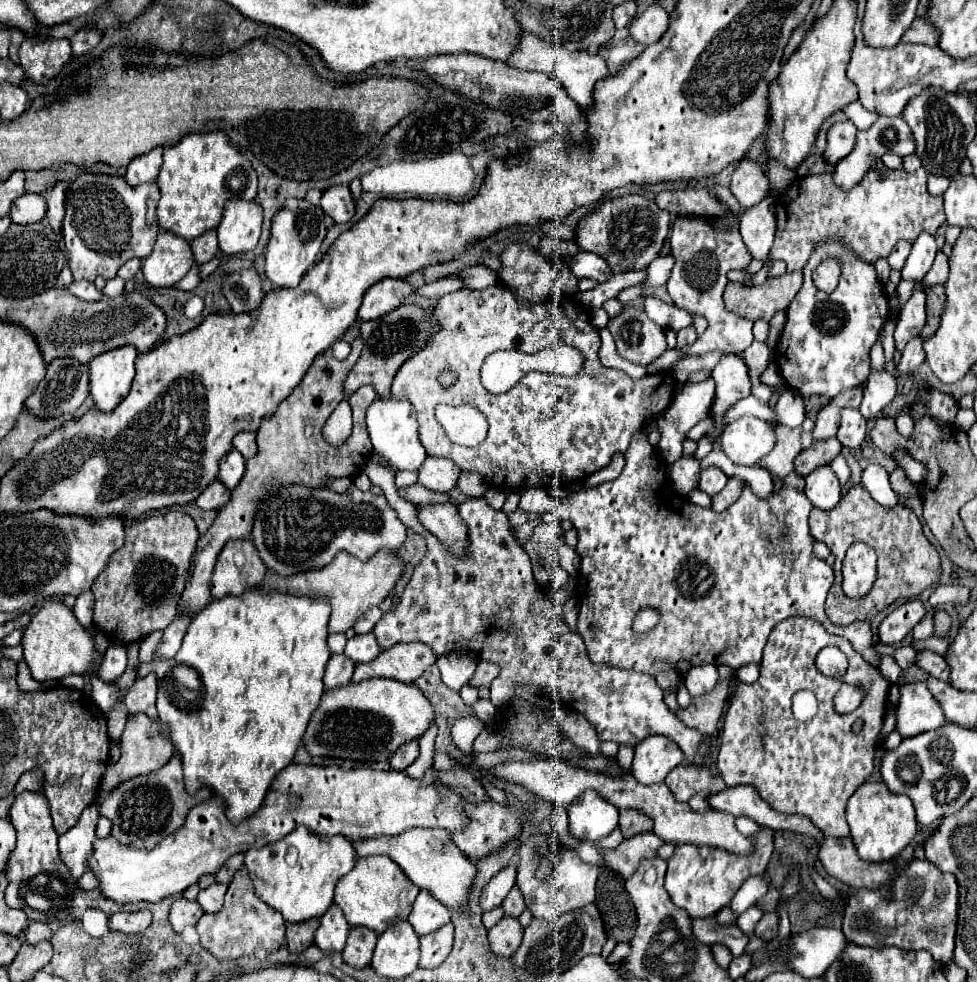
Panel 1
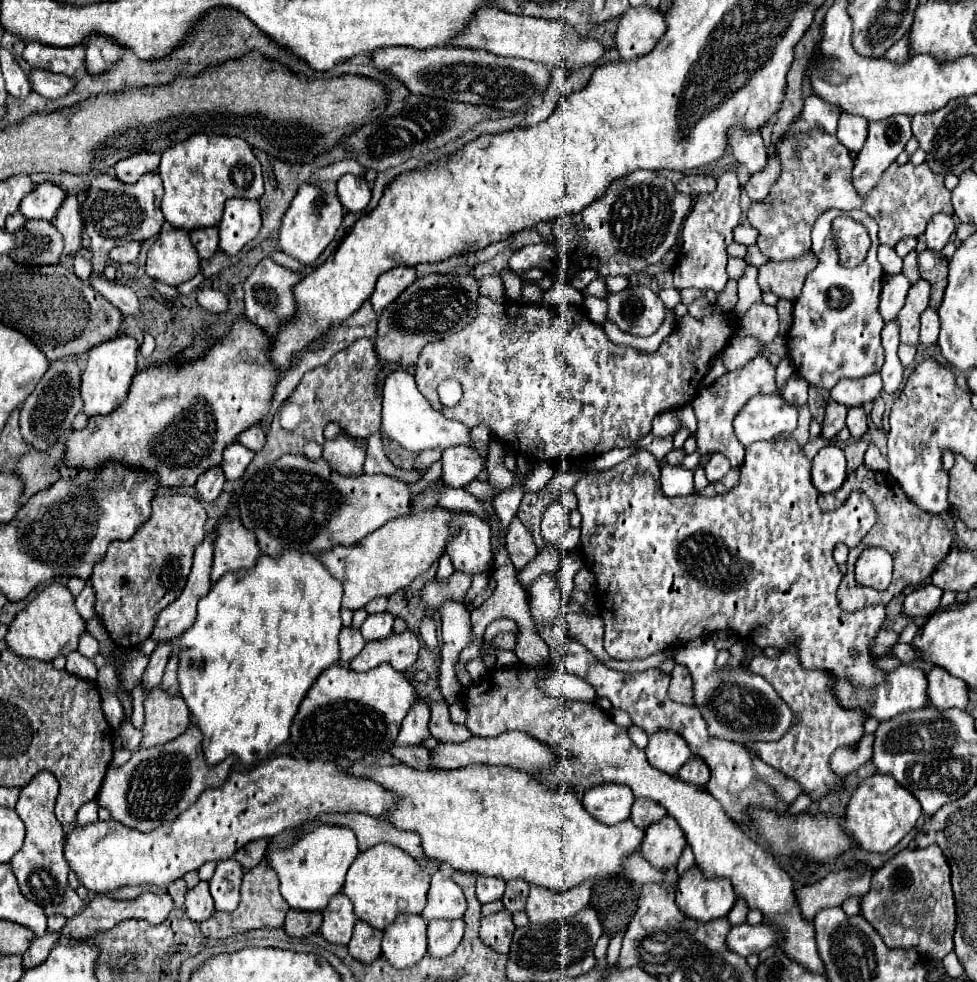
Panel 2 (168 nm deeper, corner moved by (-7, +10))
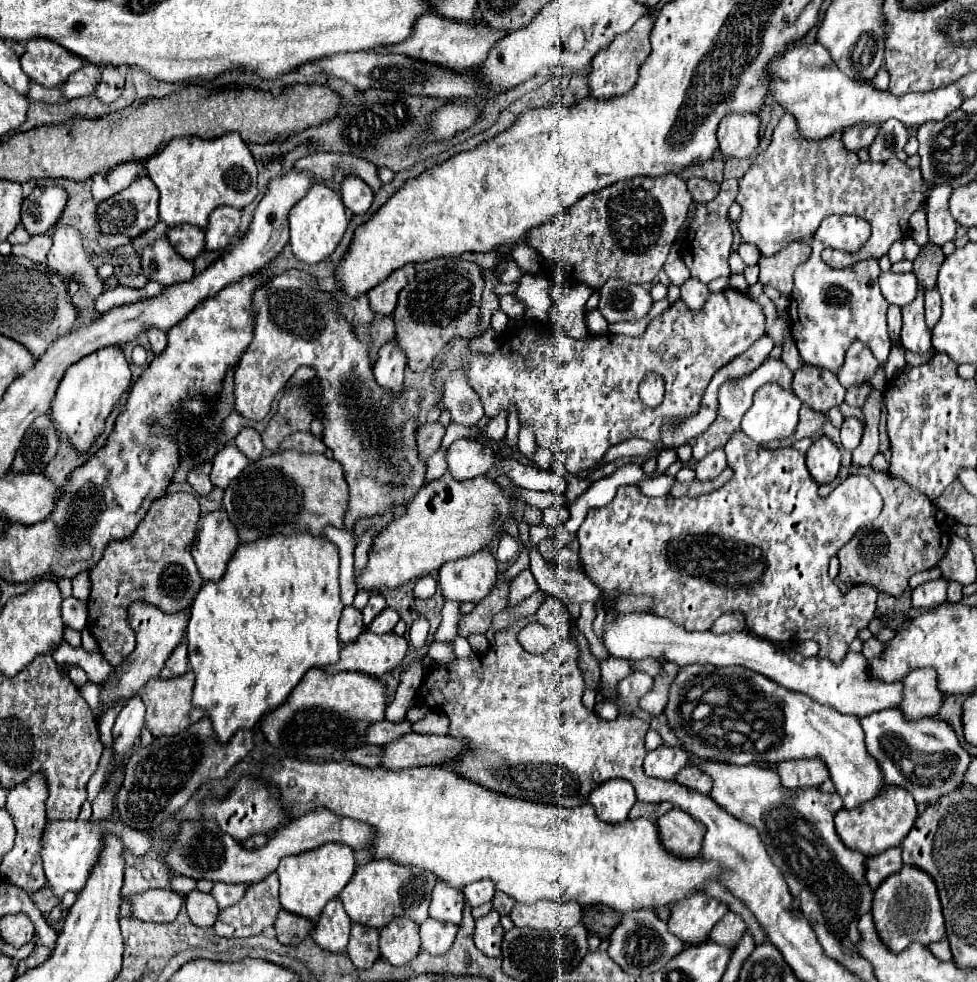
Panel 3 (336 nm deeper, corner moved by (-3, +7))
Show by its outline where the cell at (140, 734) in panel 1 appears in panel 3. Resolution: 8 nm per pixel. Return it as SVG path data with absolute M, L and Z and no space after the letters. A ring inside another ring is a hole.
M192 672L168 680L164 678L148 680L148 684L142 688L142 702L146 704L146 728L152 732L152 736L174 736L176 732L186 730L204 716L204 710L194 708L192 704L192 688L194 688Z

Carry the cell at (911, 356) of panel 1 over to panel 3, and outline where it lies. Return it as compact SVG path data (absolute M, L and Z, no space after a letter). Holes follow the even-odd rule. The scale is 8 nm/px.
M938 288L924 290L924 298L926 298L926 324L930 328L934 328L936 322L940 320L940 292L938 292Z

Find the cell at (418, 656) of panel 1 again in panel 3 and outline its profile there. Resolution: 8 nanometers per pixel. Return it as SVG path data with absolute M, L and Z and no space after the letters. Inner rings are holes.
M364 630L354 642L340 644L340 660L326 666L324 672L338 674L350 670L378 678L402 662L406 648L406 640L394 632L374 634Z

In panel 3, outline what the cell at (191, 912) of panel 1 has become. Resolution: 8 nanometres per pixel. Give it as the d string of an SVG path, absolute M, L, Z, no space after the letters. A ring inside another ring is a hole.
M192 890L188 892L186 896L186 910L188 910L188 916L192 920L192 924L196 926L212 926L216 922L216 916L218 916L218 902L214 900L212 894L204 894L200 890Z

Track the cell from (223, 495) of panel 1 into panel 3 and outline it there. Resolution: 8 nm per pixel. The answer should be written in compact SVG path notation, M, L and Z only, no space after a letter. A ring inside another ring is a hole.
M202 462L202 464L194 466L194 468L188 472L188 484L190 484L200 496L210 494L210 490L214 488L212 482L210 482L210 476L208 476L210 468L212 468L210 462Z

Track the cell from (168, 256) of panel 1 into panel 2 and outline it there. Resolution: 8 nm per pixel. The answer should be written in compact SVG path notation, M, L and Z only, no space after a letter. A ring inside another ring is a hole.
M166 227L148 251L146 273L168 285L180 285L200 271L200 257L190 241L188 231Z

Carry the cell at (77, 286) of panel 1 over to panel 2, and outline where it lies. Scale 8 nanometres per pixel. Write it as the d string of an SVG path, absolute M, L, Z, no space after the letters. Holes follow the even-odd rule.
M92 277L90 285L106 299L110 301L114 307L118 307L124 315L132 315L132 317L140 317L140 307L138 307L138 299L134 295L134 291L128 285L122 285L118 281L108 281L104 277Z

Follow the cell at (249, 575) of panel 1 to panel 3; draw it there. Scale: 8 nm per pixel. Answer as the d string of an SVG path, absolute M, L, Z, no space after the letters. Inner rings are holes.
M224 510L202 514L198 528L200 530L192 544L192 558L204 580L218 582L224 576L226 564L238 546L236 528L232 528L232 522Z

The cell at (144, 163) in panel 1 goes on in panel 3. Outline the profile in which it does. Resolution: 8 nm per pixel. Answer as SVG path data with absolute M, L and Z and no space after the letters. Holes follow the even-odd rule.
M120 164L120 168L114 168L108 174L96 174L92 176L92 198L96 204L104 202L106 198L114 196L116 192L128 188L132 180L136 180L144 170L144 164Z

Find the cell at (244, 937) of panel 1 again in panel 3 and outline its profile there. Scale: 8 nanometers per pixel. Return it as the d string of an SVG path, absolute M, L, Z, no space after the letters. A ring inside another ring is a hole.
M274 872L262 882L248 884L244 898L218 914L214 930L224 938L256 936L274 924L280 910L282 906L278 902L278 876Z

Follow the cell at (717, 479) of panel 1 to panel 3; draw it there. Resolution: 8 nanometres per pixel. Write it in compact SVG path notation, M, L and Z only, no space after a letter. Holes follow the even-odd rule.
M712 450L708 456L704 456L696 464L696 478L698 480L712 480L720 476L720 472L726 468L726 454L724 450Z

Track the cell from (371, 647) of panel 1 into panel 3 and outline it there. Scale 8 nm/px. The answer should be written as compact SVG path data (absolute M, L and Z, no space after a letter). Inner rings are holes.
M386 608L384 612L380 612L372 620L372 624L368 626L368 630L374 632L374 634L386 634L386 632L392 632L394 630L394 626L396 626L398 620L400 620L400 614L394 608Z

